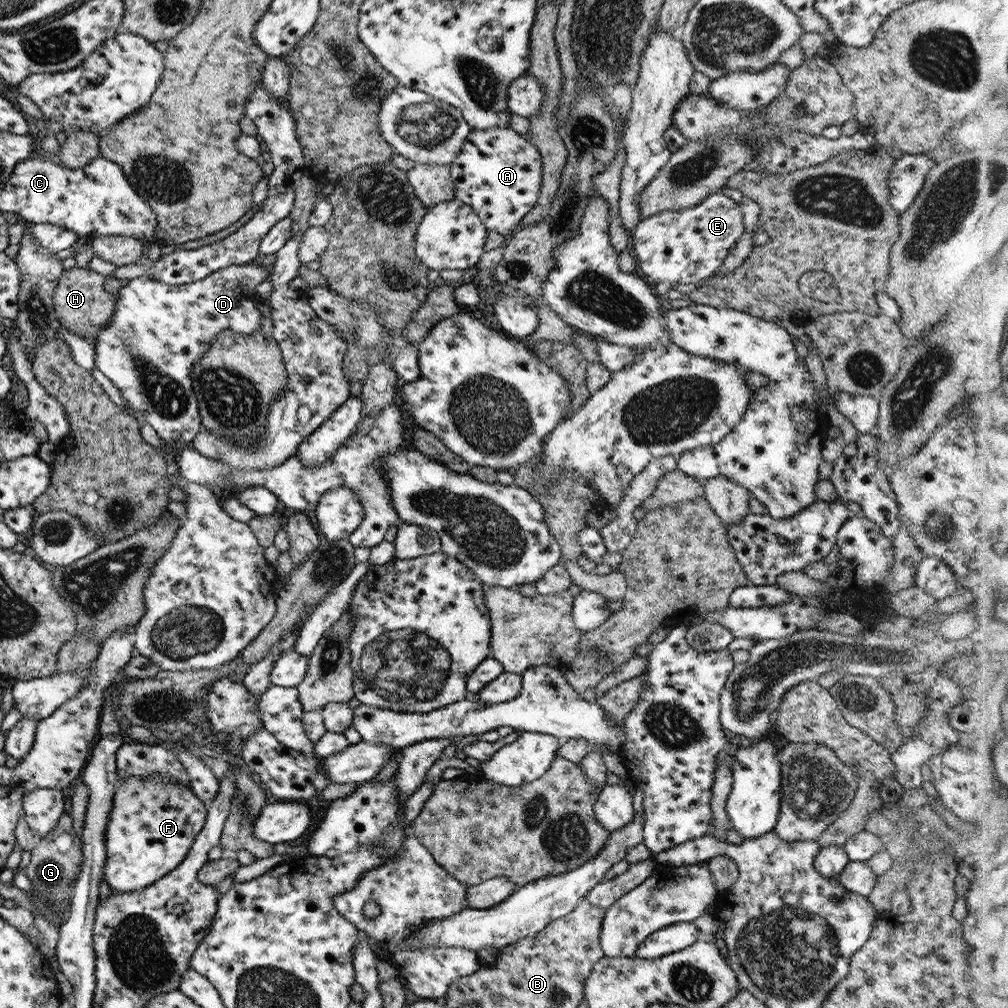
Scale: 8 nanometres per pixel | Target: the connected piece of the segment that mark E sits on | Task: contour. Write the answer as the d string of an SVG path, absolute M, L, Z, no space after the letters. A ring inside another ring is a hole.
M722 192L706 196L698 205L681 210L664 210L659 214L648 216L639 220L632 230L633 235L629 236L628 247L635 259L635 272L643 277L647 284L653 288L656 284L674 282L674 284L691 284L700 282L711 276L728 250L735 246L735 243L744 233L743 215L740 203L723 195Z

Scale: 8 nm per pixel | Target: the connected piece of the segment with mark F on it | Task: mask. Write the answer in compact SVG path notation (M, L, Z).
M157 773L147 777L116 777L115 784L112 807L104 830L106 859L102 878L110 892L135 892L159 880L183 860L193 839L204 827L207 805L192 793L189 786L179 785L177 781L169 777L165 779L165 775Z

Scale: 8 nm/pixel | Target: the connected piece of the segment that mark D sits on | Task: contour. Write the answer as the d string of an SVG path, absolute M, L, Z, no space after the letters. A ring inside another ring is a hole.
M253 260L217 269L201 280L185 284L163 284L144 275L129 279L125 286L119 287L117 304L109 322L95 333L91 342L94 367L111 380L127 408L141 414L163 442L188 443L202 428L192 389L191 369L210 348L216 334L231 330L245 336L260 329L261 313L257 309L260 300L255 295L255 286L268 280L269 275L258 260Z

